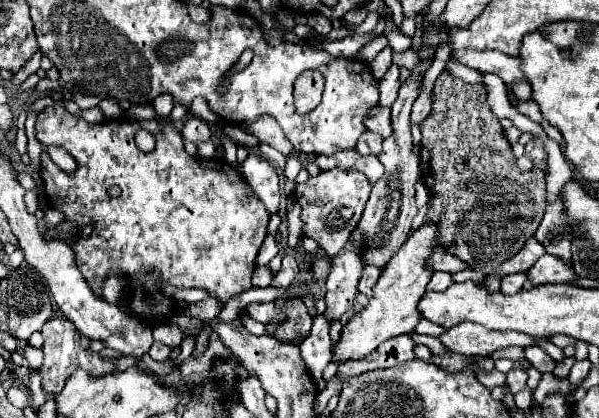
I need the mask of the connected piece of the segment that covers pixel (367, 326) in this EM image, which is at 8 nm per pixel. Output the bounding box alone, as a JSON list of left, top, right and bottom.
[330,225,438,363]

